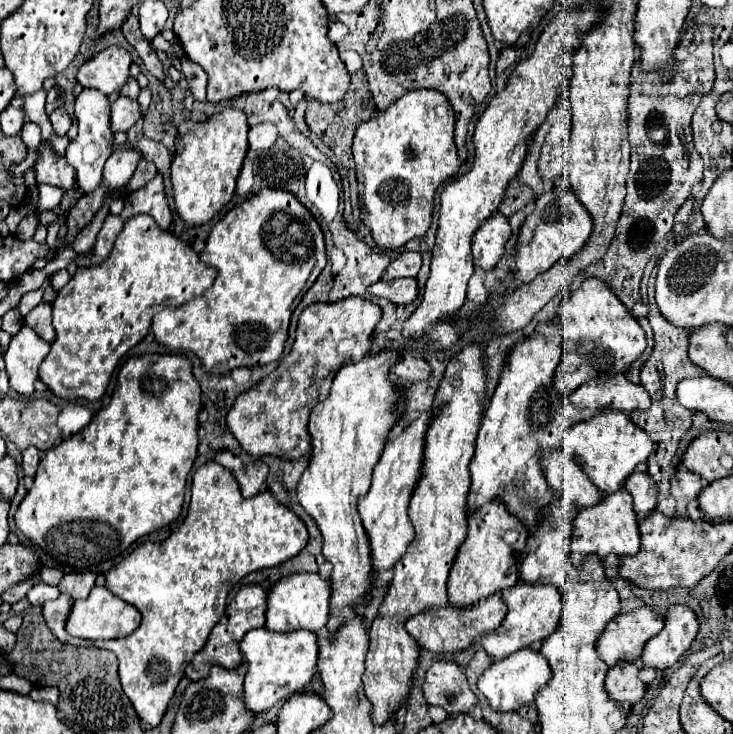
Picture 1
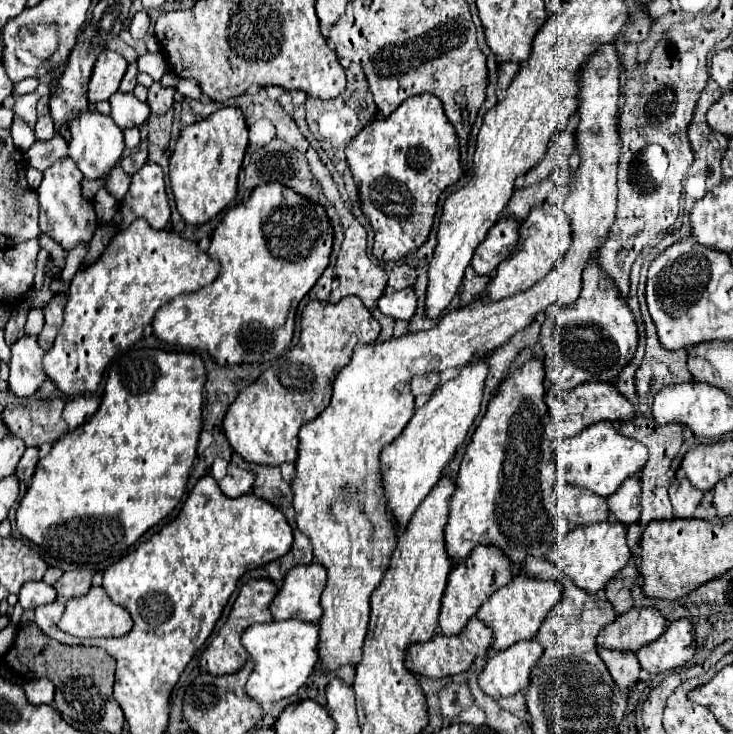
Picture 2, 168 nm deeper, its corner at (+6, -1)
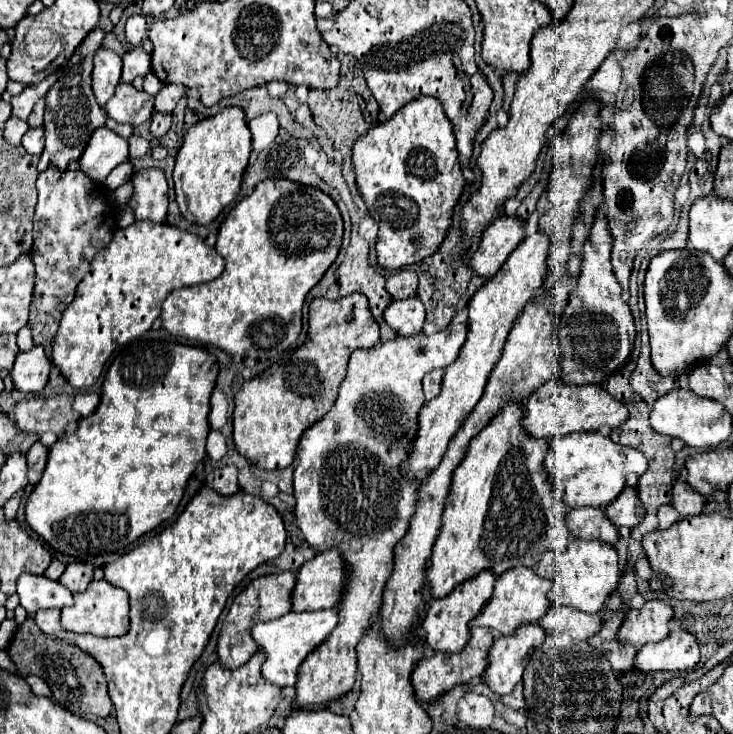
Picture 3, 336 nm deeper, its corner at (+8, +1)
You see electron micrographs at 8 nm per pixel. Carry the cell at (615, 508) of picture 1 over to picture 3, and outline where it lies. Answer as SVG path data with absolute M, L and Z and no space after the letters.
M576 539L576 543L568 545L566 553L544 555L536 565L536 573L555 581L554 587L548 593L551 606L576 607L586 613L598 613L606 597L618 587L618 581L622 577L620 561L614 545L602 543L600 539L590 539L590 541Z

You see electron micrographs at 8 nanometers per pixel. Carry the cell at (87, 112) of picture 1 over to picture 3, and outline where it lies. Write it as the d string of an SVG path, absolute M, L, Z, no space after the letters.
M104 125L90 135L78 163L80 169L94 183L104 183L108 173L126 159L128 159L128 141Z

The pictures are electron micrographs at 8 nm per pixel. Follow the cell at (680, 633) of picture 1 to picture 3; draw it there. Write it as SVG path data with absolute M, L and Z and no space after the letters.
M672 631L660 643L648 643L636 653L640 671L686 671L700 661L698 641L692 633Z

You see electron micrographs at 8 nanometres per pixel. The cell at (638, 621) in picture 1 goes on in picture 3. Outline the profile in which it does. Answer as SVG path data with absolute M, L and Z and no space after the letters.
M648 601L640 609L630 609L618 629L616 639L640 649L646 643L658 643L668 637L668 621L674 611L666 601Z

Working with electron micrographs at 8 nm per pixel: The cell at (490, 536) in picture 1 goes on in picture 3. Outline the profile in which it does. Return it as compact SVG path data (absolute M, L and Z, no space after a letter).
M484 569L480 571L476 577L460 583L454 587L452 593L448 593L446 597L442 599L434 599L428 607L428 613L422 621L422 629L426 633L426 641L428 645L434 649L434 651L446 651L446 653L456 653L460 651L466 641L470 639L470 633L468 633L468 623L480 613L480 609L486 605L486 601L492 597L494 593L494 573Z

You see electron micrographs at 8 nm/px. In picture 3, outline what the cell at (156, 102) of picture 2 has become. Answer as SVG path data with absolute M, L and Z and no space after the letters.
M154 111L152 121L150 121L150 133L158 139L158 137L166 135L166 131L170 129L170 123L172 123L172 115L170 115L170 113L160 113L160 111Z

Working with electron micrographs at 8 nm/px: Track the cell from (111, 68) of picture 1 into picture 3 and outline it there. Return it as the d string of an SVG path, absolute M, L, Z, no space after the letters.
M98 49L94 57L94 71L92 71L92 91L96 101L104 107L106 101L114 95L116 85L120 83L122 71L122 57L110 49Z

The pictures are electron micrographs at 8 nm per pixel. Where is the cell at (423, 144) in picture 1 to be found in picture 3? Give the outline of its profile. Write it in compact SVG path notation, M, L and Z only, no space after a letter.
M420 97L404 105L388 123L374 125L356 139L352 165L358 191L378 223L378 265L390 271L432 255L444 239L452 209L466 185L460 171L452 123L436 97Z

